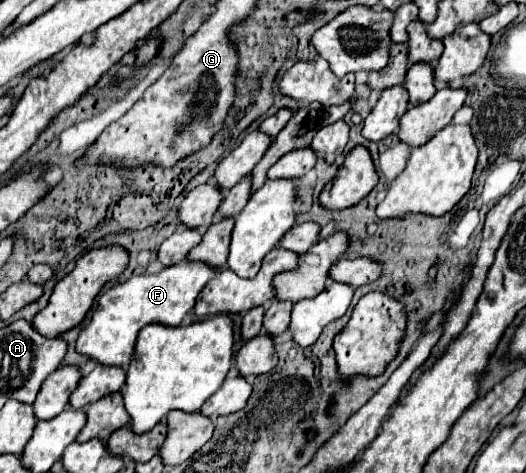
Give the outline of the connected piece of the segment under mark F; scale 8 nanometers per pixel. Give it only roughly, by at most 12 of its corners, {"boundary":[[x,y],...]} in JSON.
{"boundary":[[165,267],[97,297],[75,351],[127,369],[135,335],[179,325],[217,271]]}

